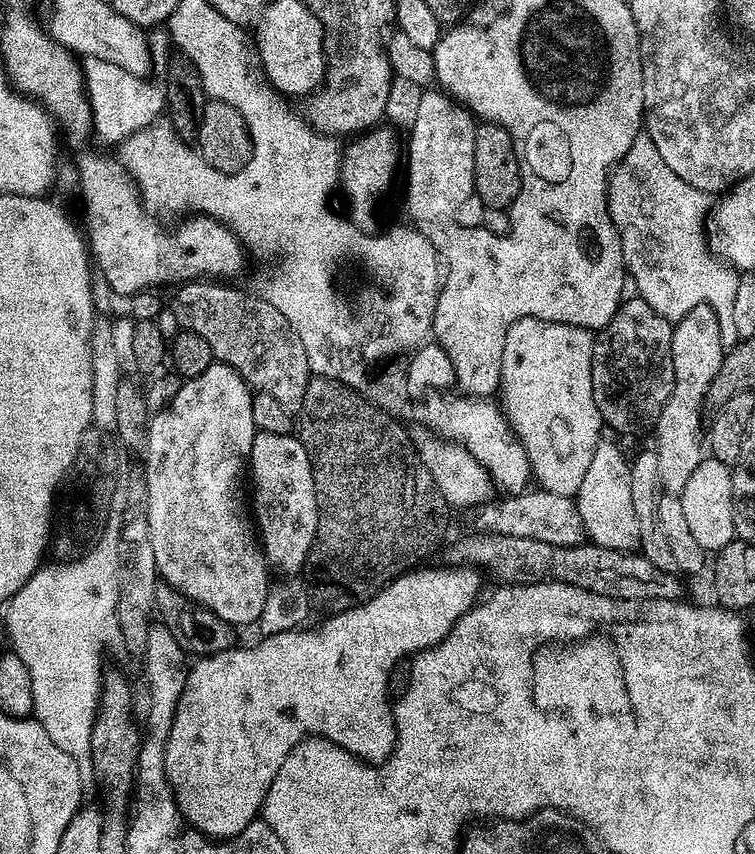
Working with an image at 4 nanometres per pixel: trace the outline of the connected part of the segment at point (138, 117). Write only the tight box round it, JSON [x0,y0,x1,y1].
[82,56,166,145]

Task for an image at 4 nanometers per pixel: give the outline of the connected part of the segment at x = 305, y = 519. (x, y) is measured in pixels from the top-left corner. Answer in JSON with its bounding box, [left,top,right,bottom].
[250,431,320,574]

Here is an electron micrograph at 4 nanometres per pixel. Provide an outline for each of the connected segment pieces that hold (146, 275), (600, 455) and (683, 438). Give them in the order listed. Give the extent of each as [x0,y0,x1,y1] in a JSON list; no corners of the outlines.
[[76,152,246,296],[576,438,639,551],[654,304,726,494]]

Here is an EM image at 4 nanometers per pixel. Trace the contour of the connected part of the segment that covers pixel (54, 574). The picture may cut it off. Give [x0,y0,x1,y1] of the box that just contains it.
[4,490,126,781]

